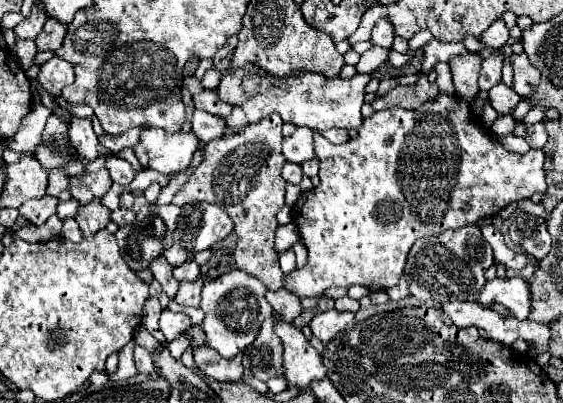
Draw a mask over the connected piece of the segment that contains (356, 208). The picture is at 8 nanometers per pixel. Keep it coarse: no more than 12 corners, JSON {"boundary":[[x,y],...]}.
{"boundary":[[454,95],[390,107],[334,145],[292,207],[298,297],[390,289],[420,237],[546,193],[544,149]]}

